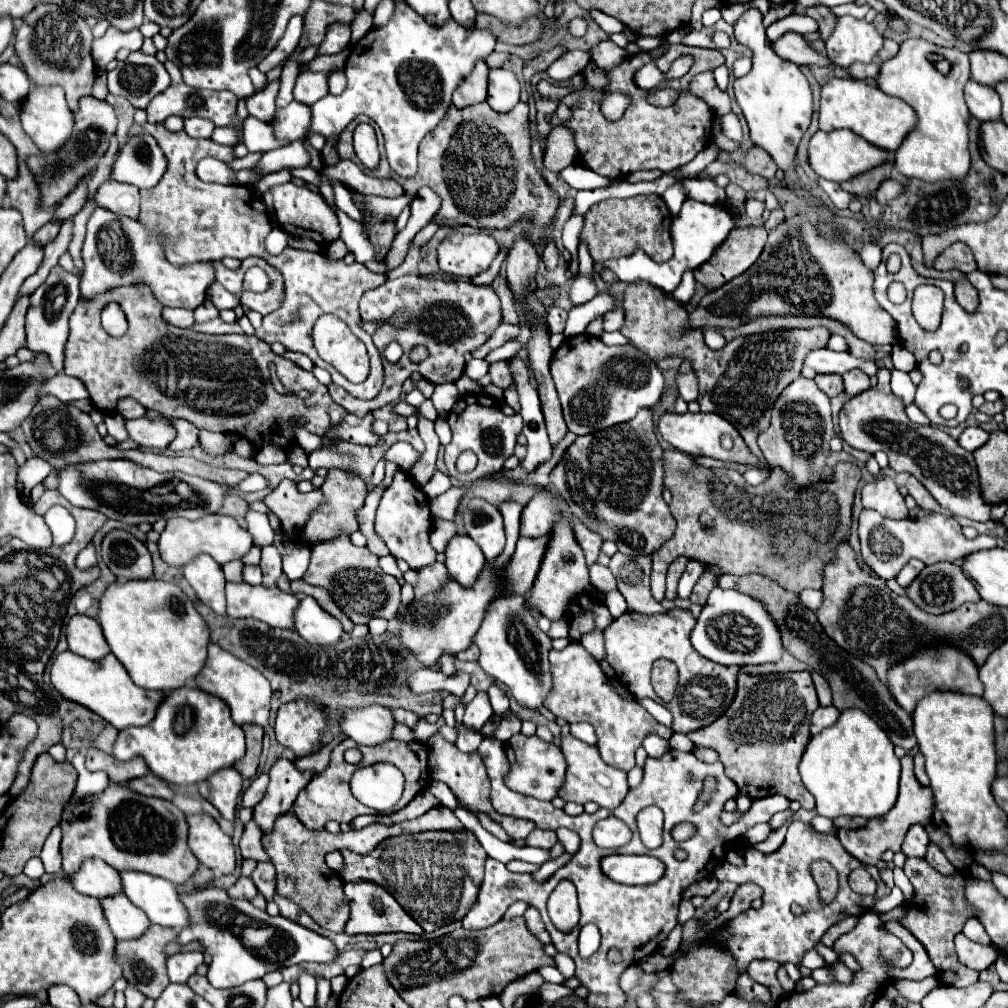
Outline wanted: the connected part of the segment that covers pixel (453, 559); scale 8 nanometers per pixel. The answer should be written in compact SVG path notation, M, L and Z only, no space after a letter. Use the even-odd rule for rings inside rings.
M455 536L449 542L445 556L445 566L451 578L465 588L471 588L471 584L475 584L477 576L487 564L481 548L469 536Z

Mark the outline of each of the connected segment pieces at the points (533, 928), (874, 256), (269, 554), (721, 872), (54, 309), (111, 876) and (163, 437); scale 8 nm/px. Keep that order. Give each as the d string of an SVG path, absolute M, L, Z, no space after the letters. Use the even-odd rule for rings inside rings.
M527 908L527 912L523 914L523 918L525 918L525 924L527 924L527 930L529 930L537 940L541 940L543 944L552 943L551 937L547 936L547 932L545 932L545 926L543 926L543 922L541 922L541 916L539 916L539 912L537 912L535 908Z
M871 242L863 244L859 248L859 254L863 256L863 262L867 264L867 268L871 268L871 270L875 270L881 262L881 248L877 244L871 244Z
M263 546L261 548L261 570L263 570L263 586L275 588L281 574L283 574L283 562L281 554L275 546Z
M791 822L789 824L785 842L773 854L763 854L763 852L755 850L753 846L747 846L743 856L745 858L743 867L738 868L725 861L716 868L714 876L719 881L736 882L738 885L746 882L757 883L763 888L763 906L759 910L751 908L751 910L739 914L735 920L731 920L731 924L727 924L721 940L723 940L725 948L731 950L731 954L739 960L741 976L739 976L739 986L735 988L735 994L741 994L745 1000L759 1000L759 1002L775 1006L775 1002L771 1002L769 988L747 978L745 968L749 966L749 962L751 960L775 960L775 962L799 964L803 960L805 952L809 952L821 940L821 936L827 932L829 926L837 924L839 920L843 920L847 916L861 914L865 908L871 908L877 898L889 896L891 888L887 888L881 882L876 866L861 864L851 854L847 854L845 848L839 844L835 832L833 834L821 834L803 822ZM819 858L825 858L839 874L839 892L837 892L835 900L825 902L825 904L821 902L819 888L811 876L811 864ZM859 866L865 868L875 880L879 880L877 892L871 896L855 894L849 888L849 882L847 882L849 872L859 868ZM793 902L803 908L801 916L793 916L793 912L789 910L789 906Z
M61 266L51 268L47 280L31 294L27 312L27 348L31 352L45 352L57 372L63 370L63 350L69 332L69 316L79 302L79 278Z
M85 860L83 868L79 868L79 872L69 878L73 880L77 892L99 900L123 892L123 882L119 872L109 864L103 864L103 860Z
M145 416L135 420L125 420L125 430L129 438L135 440L139 446L151 448L167 448L167 444L175 438L175 430L167 420L149 420Z

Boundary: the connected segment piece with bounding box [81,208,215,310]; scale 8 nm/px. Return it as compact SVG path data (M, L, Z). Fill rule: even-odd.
M97 208L87 222L87 236L83 244L83 276L81 300L93 300L113 288L145 284L163 306L195 310L203 304L207 288L215 282L213 262L191 264L187 268L173 266L165 258L163 238L151 232L139 218L121 216L105 208Z

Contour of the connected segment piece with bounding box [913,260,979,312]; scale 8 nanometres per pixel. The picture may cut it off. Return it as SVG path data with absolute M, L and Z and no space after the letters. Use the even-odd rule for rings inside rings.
M913 260L913 266L915 266L915 270L917 270L921 276L951 280L951 282L955 284L957 302L959 302L967 312L971 312L971 310L975 310L975 308L977 308L977 304L979 304L979 300L977 300L977 290L975 290L975 286L965 278L965 274L963 274L963 272L959 272L959 270L939 272L939 270L935 270L935 268L929 268L929 270L927 270L927 268L925 268L925 264L919 264L919 262L915 262L915 260Z

